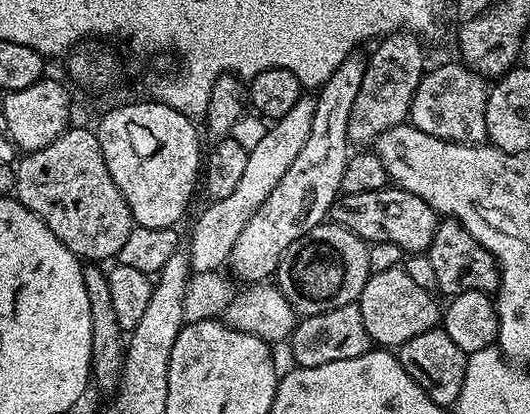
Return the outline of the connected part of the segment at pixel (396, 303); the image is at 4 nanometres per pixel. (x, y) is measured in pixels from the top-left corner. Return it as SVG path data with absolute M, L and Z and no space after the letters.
M404 268L371 274L357 300L360 316L364 316L364 328L368 328L371 343L378 348L397 348L420 332L435 329L440 322L440 306L434 303L435 295L420 288Z

